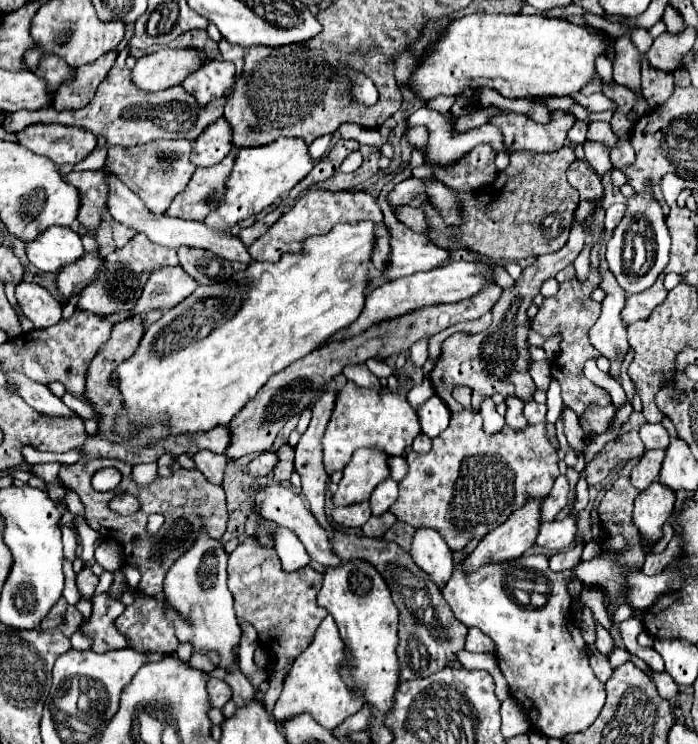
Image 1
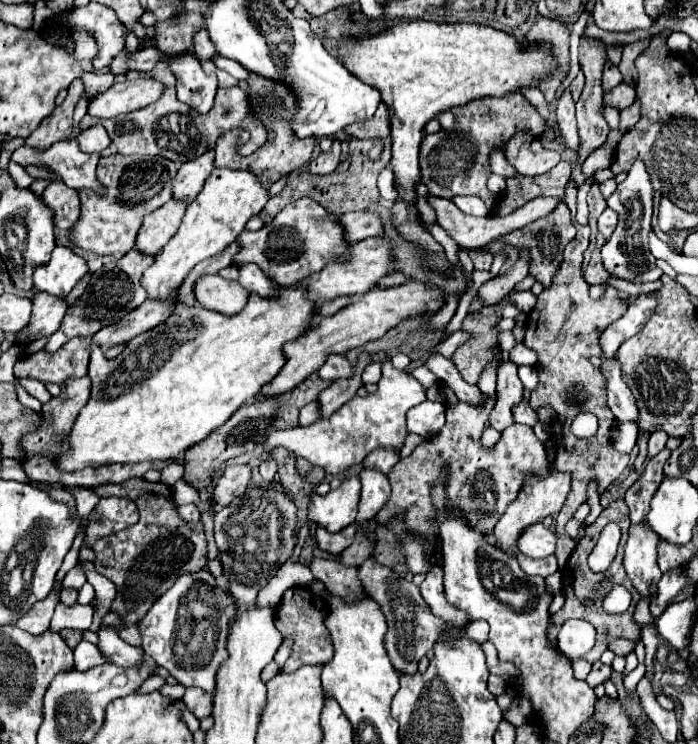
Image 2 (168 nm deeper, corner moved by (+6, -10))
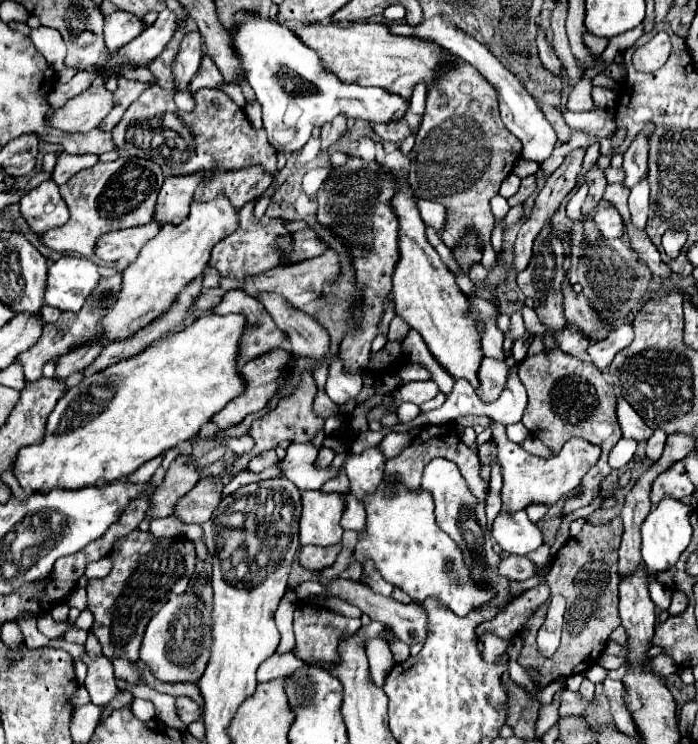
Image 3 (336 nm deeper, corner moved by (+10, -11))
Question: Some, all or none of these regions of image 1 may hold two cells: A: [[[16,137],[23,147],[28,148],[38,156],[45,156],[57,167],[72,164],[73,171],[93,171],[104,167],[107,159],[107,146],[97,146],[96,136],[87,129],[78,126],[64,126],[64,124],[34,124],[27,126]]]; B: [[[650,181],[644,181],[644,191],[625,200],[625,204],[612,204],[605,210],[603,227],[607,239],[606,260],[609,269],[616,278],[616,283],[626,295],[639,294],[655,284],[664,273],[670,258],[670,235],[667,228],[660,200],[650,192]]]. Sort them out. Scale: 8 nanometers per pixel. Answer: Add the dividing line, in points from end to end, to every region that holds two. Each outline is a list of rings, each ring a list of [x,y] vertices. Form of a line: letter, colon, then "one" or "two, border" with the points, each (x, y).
A: two, border (97, 146), (85, 156), (73, 165)
B: two, border (625, 204), (622, 218), (607, 234)

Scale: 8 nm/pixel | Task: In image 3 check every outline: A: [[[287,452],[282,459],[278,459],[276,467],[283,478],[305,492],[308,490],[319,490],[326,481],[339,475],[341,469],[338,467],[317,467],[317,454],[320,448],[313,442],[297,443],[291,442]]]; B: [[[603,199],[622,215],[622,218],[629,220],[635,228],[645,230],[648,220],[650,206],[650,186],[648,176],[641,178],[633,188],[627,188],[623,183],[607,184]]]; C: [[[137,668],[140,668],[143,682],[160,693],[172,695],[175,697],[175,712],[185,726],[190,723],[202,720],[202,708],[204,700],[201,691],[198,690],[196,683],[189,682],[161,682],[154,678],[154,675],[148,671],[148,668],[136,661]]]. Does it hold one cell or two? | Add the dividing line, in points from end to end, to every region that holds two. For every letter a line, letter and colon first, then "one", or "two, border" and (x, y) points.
A: one
B: two, border (630, 188), (627, 198), (630, 218)
C: two, border (176, 698), (179, 695), (188, 696), (201, 708)

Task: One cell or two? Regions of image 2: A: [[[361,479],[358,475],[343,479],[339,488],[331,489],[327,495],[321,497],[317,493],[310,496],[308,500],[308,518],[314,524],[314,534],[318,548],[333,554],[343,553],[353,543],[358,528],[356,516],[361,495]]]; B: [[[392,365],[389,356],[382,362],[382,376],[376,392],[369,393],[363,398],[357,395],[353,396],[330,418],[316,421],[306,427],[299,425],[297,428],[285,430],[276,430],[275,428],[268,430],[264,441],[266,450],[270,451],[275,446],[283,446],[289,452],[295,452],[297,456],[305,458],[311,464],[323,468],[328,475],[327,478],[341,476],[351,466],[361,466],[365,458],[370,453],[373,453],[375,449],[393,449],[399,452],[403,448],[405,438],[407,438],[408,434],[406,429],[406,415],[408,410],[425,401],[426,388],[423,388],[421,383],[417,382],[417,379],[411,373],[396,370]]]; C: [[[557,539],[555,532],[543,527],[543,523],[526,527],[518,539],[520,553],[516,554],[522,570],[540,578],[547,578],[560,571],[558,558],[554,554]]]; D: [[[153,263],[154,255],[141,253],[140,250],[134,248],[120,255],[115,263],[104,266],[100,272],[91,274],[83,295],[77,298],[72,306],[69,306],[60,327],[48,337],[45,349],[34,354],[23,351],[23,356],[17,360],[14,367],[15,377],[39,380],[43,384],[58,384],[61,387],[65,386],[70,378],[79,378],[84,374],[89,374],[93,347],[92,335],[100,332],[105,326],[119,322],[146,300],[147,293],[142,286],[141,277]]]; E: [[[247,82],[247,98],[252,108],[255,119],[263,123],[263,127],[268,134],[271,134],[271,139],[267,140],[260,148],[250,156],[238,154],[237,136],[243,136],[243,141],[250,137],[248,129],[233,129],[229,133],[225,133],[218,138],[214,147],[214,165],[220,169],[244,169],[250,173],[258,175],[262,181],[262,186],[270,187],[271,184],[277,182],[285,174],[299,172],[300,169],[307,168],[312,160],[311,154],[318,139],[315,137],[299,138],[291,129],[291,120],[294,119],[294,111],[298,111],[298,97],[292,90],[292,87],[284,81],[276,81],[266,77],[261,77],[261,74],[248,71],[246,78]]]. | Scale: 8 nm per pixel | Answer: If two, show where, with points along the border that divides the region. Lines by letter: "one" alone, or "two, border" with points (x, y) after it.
A: two, border (355, 523), (349, 524), (335, 532), (330, 532), (324, 526), (315, 526)
B: one
C: two, border (520, 553), (533, 558), (542, 558), (550, 553), (553, 554)
D: two, border (91, 337), (77, 335), (71, 337), (56, 350), (49, 351), (44, 349)
E: one

